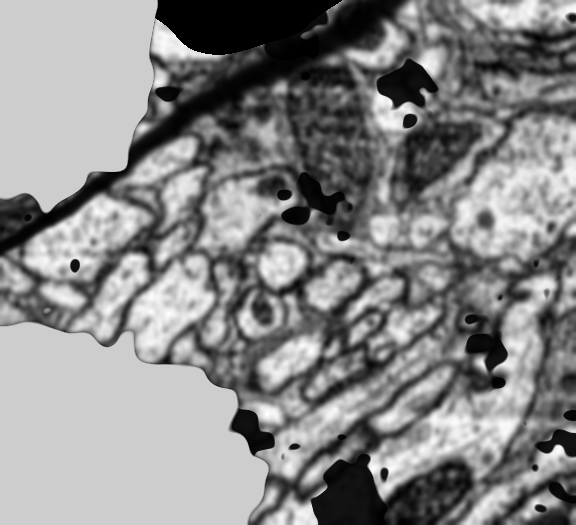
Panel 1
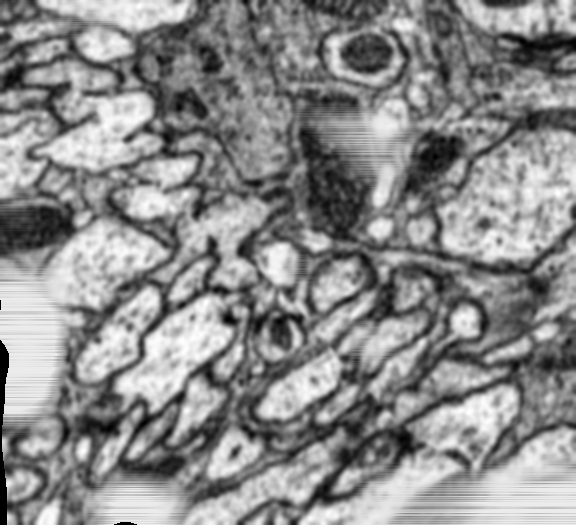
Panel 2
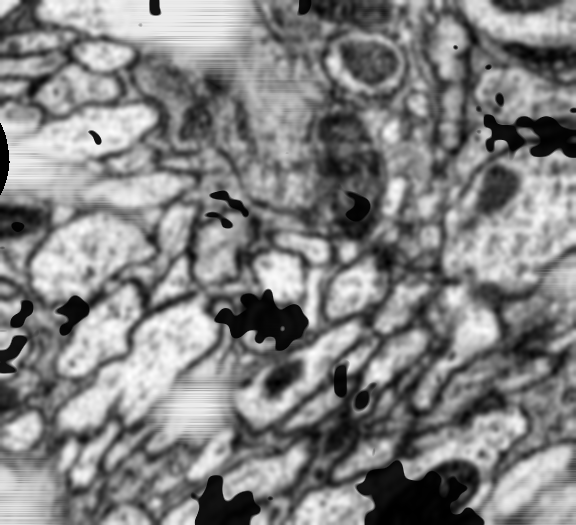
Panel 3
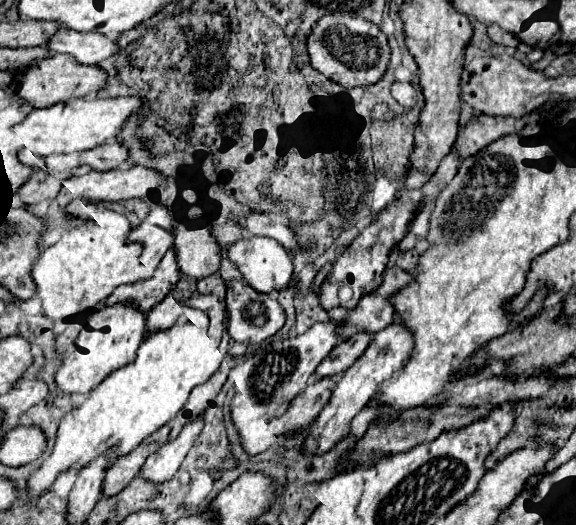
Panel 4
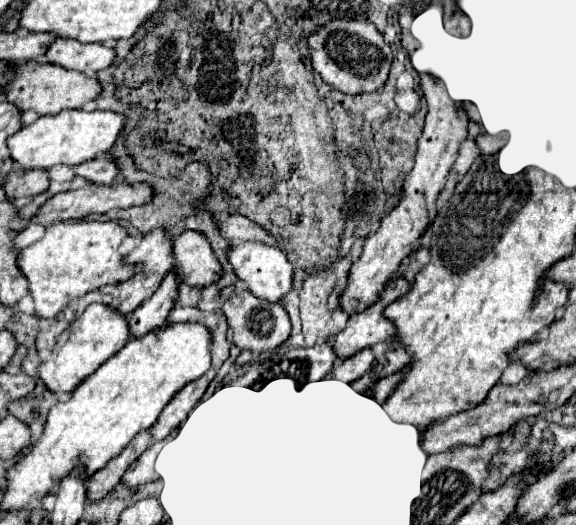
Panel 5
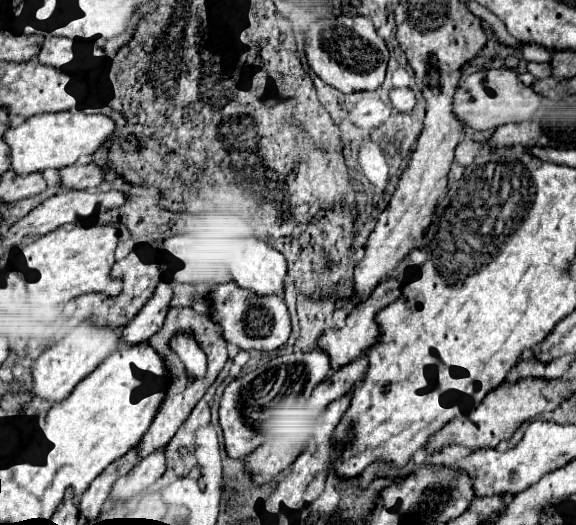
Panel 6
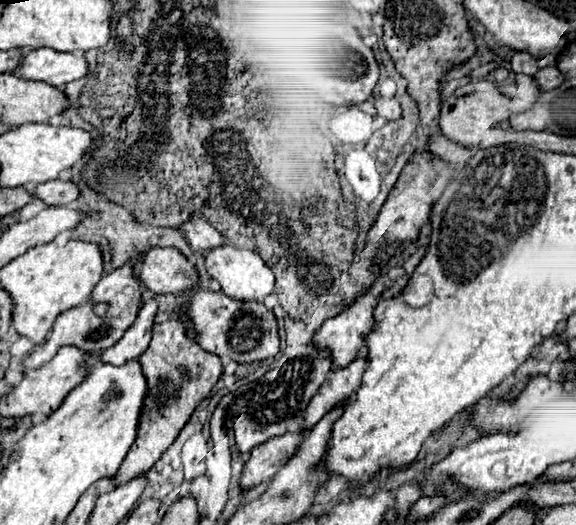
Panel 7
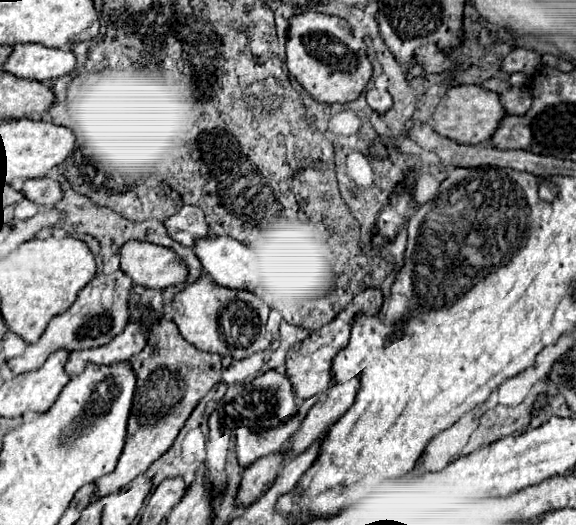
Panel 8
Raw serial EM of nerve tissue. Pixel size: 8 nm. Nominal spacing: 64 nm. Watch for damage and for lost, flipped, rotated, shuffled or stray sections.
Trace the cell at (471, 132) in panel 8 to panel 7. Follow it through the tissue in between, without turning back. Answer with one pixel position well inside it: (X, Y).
(476, 115)

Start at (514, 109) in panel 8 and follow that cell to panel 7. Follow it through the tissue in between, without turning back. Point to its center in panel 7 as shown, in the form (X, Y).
(547, 79)

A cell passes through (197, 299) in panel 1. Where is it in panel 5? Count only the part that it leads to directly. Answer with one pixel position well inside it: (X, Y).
(123, 397)

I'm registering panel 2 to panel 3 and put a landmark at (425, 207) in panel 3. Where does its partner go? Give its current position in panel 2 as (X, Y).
(415, 197)

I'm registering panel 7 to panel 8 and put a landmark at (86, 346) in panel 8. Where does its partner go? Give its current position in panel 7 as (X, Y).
(89, 351)

